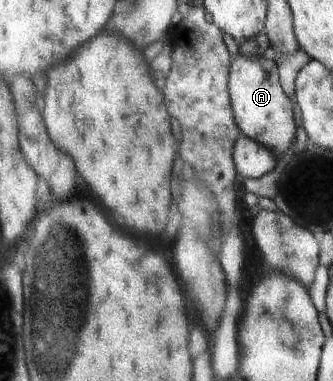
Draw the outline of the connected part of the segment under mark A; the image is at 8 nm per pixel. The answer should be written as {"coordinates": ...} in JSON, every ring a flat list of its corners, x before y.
{"coordinates":[[239,54,231,66,231,96,235,116,243,134,273,150,281,158,293,140,297,142,297,118,293,102,281,86,279,68,273,55,257,60]]}

